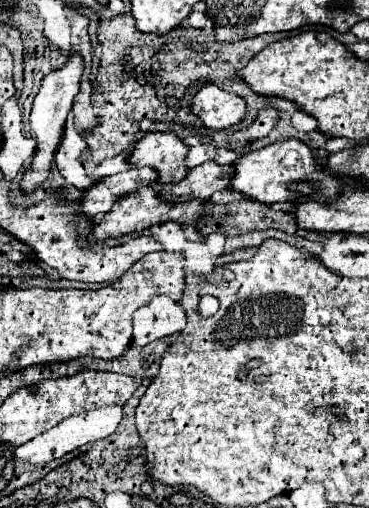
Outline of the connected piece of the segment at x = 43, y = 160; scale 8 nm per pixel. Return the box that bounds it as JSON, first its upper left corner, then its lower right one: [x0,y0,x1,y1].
[22,53,84,191]

